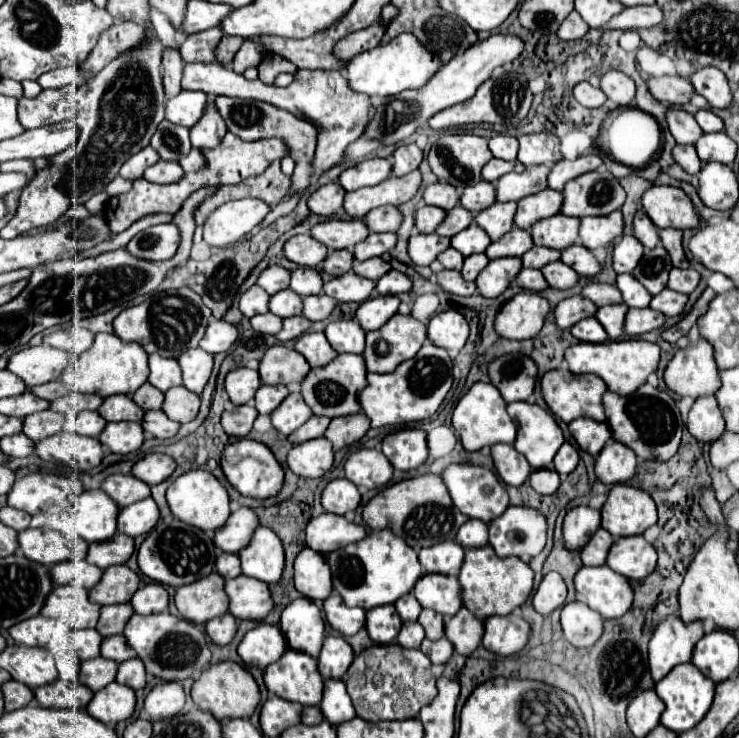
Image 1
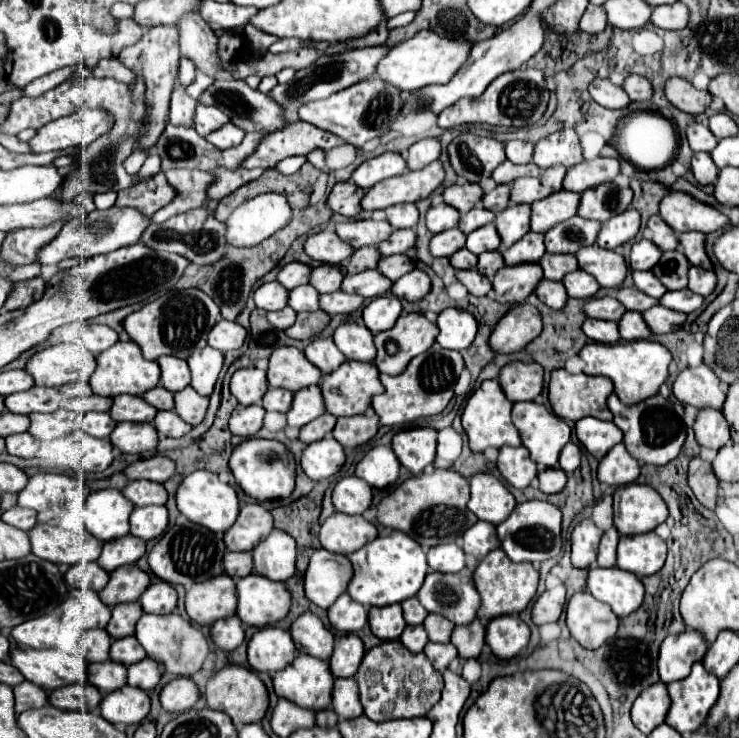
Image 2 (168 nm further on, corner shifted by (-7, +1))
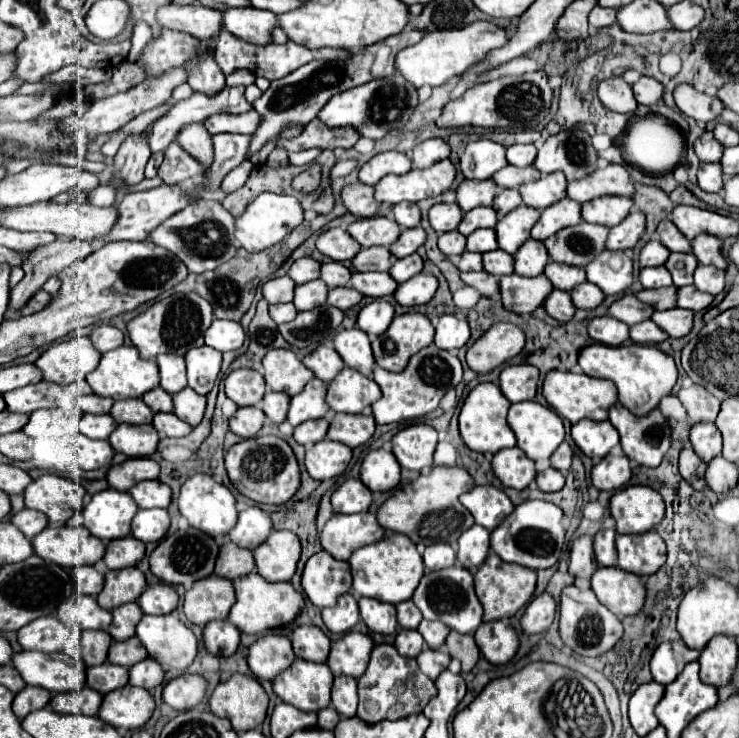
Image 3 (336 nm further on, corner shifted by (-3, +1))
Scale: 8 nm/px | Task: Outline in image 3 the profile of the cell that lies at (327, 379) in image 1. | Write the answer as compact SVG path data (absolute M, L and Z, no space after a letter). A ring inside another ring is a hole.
M345 368L329 384L327 402L335 412L353 412L359 414L363 408L371 406L381 398L381 388L375 380L361 376L353 368Z

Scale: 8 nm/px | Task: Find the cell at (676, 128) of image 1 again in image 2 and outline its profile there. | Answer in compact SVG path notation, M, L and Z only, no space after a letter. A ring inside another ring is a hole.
M691 122L687 126L687 140L689 140L689 146L693 152L709 152L717 146L717 138L701 122Z

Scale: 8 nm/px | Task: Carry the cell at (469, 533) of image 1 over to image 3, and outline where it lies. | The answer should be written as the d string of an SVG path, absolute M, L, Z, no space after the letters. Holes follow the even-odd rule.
M473 526L467 532L461 534L459 538L459 550L457 550L457 560L463 568L475 570L483 564L483 560L489 554L489 532L487 528Z

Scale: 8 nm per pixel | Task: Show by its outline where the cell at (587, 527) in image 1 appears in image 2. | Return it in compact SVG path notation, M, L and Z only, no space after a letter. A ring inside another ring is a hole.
M591 518L581 520L571 534L571 562L577 568L591 568L597 556L597 544L603 536L603 530L595 526Z

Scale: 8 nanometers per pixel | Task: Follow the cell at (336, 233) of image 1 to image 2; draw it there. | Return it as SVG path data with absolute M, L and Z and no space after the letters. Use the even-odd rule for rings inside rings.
M347 220L335 226L337 236L351 244L355 250L363 246L377 246L381 240L387 240L393 232L393 228L383 220L383 222L373 222L373 220Z

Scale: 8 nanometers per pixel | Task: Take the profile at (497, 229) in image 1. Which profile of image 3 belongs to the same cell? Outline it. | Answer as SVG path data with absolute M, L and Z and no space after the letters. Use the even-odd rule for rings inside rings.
M521 204L519 208L503 216L495 226L499 248L505 250L507 254L515 254L519 246L529 240L529 232L539 216L541 216L541 210L529 208L525 204Z

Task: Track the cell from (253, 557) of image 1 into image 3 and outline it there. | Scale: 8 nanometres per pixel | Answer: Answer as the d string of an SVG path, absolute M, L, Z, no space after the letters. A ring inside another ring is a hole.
M273 530L253 552L257 572L269 582L291 580L301 556L299 538L289 530Z

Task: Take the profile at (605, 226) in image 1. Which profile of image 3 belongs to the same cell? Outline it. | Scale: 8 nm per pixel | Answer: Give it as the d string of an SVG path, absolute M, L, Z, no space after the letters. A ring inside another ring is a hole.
M631 210L631 214L609 232L607 248L609 250L631 250L641 234L645 232L645 214L641 210Z

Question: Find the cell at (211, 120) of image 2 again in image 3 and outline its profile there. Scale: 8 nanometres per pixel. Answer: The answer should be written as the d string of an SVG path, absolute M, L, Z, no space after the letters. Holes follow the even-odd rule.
M255 110L243 112L243 114L215 114L209 116L209 120L205 120L205 128L211 134L219 134L219 132L239 132L239 134L253 134L259 124L263 122L261 114Z

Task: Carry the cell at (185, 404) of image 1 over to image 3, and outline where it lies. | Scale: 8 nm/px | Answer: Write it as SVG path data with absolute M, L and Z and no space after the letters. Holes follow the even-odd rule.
M189 386L183 388L181 392L173 394L173 404L175 404L173 414L177 414L183 422L187 422L191 426L197 426L203 420L205 396L193 392Z

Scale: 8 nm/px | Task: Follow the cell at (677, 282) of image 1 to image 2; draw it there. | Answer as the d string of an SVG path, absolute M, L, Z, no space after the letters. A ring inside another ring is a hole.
M691 266L689 268L689 284L687 288L695 294L701 294L701 296L709 296L715 288L715 272L713 270L703 270L703 268L697 268L697 266Z

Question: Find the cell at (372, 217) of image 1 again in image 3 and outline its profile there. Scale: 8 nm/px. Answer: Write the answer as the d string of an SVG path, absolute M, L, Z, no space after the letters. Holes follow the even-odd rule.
M401 202L393 206L393 214L395 214L395 222L401 228L415 228L421 222L421 210L413 202Z

